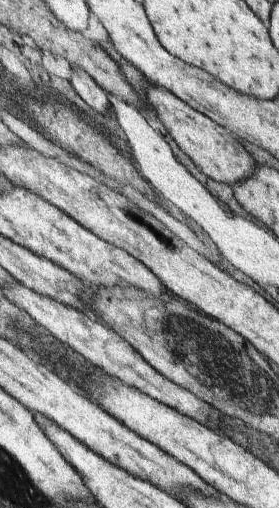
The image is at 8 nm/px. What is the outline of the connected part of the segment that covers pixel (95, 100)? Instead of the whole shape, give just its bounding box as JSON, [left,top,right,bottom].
[69,67,110,114]

